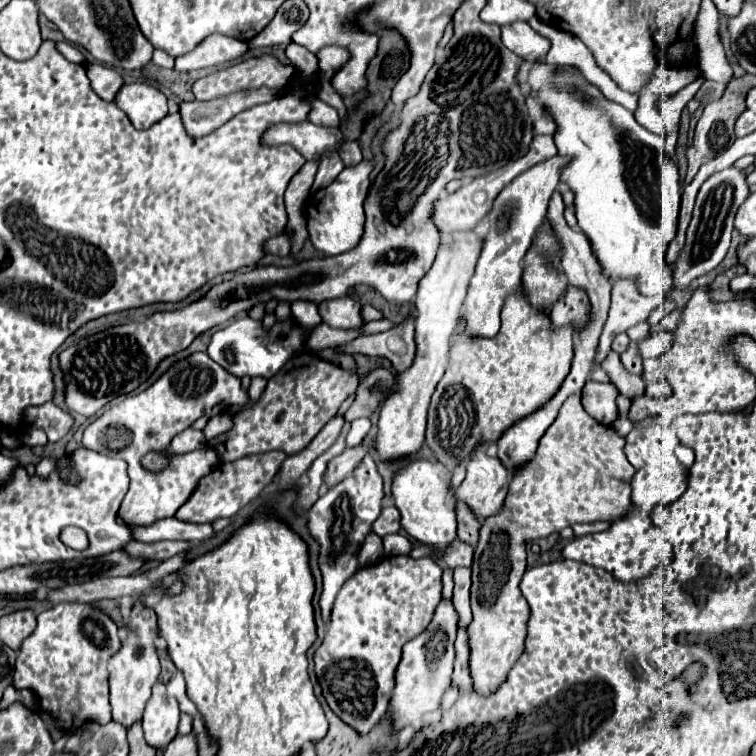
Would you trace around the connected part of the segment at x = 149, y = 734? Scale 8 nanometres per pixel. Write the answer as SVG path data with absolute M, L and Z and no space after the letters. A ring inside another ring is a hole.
M162 682L152 686L152 696L146 704L142 726L146 742L154 748L166 748L178 732L178 700L168 696Z

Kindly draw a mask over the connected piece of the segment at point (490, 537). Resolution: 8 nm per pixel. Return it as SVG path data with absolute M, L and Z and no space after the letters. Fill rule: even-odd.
M580 394L568 396L562 404L560 414L546 430L536 450L536 456L524 466L514 468L514 476L510 482L508 496L504 500L502 510L496 516L488 516L480 528L480 540L474 552L472 564L472 612L474 620L468 626L470 632L470 672L474 680L474 688L478 692L490 694L504 680L508 670L516 664L516 660L524 652L524 640L528 634L528 616L530 608L526 598L520 592L520 580L526 572L526 540L546 538L552 532L560 532L562 540L572 540L572 526L576 522L598 522L598 520L616 520L624 516L630 508L632 494L632 478L636 474L634 466L628 462L624 454L626 440L616 434L612 426L600 424L592 418L584 406Z

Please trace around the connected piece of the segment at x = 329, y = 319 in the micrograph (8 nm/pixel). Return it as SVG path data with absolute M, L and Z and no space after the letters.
M348 296L336 300L324 300L318 306L322 322L333 328L352 329L360 328L364 322L360 316L361 304Z

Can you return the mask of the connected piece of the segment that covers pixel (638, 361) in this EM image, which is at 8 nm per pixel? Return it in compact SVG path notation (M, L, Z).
M631 342L627 350L620 355L620 360L628 372L632 374L643 373L643 360L638 352L638 342Z

